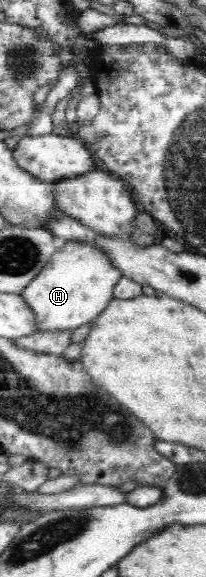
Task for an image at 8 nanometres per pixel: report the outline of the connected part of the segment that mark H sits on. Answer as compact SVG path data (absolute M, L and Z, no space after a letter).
M69 242L58 247L20 295L35 315L36 332L73 331L104 312L114 298L114 288L121 277L123 271L115 267L99 247L93 247L91 243Z

